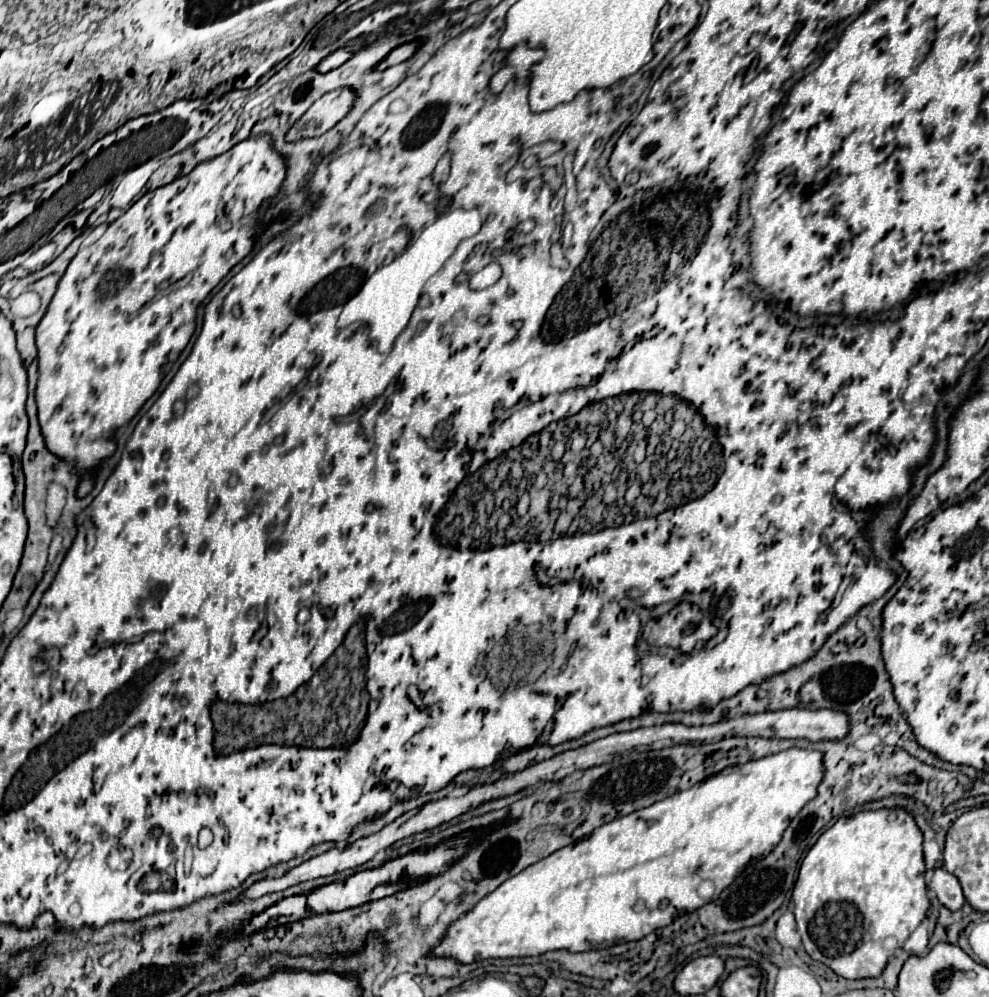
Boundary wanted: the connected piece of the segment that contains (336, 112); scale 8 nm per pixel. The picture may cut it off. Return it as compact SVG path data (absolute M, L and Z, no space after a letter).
M337 88L321 96L287 132L287 140L321 136L337 122L341 122L353 108L357 100L357 92L353 88Z

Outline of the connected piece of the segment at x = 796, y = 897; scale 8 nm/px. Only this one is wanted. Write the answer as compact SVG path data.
M903 808L865 810L853 816L843 816L819 836L801 862L791 896L803 948L813 960L829 966L835 974L849 980L879 978L883 974L889 956L905 944L931 906L927 898L927 868L921 842L921 830L913 816Z

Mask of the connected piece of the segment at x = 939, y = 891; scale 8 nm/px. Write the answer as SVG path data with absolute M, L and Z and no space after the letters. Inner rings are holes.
M935 868L931 882L929 882L929 890L933 890L937 894L939 902L943 906L947 906L949 910L959 910L965 904L959 880L943 868Z

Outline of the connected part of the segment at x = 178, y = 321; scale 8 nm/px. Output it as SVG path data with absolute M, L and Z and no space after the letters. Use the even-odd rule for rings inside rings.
M271 134L249 136L247 140L235 144L227 153L221 154L221 156L215 156L215 158L211 158L211 160L205 160L205 162L199 162L189 174L179 176L179 178L175 178L171 184L167 184L167 186L163 186L163 188L155 188L155 190L147 192L145 196L141 196L123 216L119 216L115 222L109 224L107 232L105 232L97 242L93 242L93 244L87 246L87 248L81 248L81 250L77 252L77 256L69 262L69 266L67 266L63 278L61 278L59 284L57 284L55 296L53 296L53 300L51 300L47 312L45 312L43 318L39 320L37 332L35 332L37 352L39 352L39 354L37 354L37 360L39 360L39 380L37 380L35 400L37 400L37 410L39 410L39 428L41 428L41 434L43 434L43 438L45 438L47 450L49 450L53 456L57 456L57 458L69 462L75 470L79 470L77 498L85 498L85 496L93 490L99 466L101 466L107 458L111 458L111 456L115 454L117 446L115 446L115 442L111 442L113 432L115 432L117 428L121 428L121 426L127 426L127 424L135 418L135 414L141 410L141 406L143 406L143 404L155 394L155 390L159 388L159 384L161 384L161 366L167 364L167 362L175 362L175 360L179 358L179 354L183 352L183 348L189 344L189 340L191 340L191 336L193 336L193 332L195 332L195 318L197 318L197 308L201 306L201 302L203 302L203 300L209 296L209 292L229 274L229 270L231 270L235 264L239 264L239 262L251 252L255 242L257 242L257 238L263 233L263 229L257 228L255 220L244 222L242 225L241 220L253 216L253 214L259 210L259 206L263 204L263 200L273 198L275 194L279 194L279 188L283 186L285 176L287 176L287 158L273 146L273 136L271 136ZM221 198L223 198L223 206L227 206L227 218L231 220L231 229L224 232L221 232L221 230L217 228L217 224L215 224L217 204L221 202ZM125 266L131 268L131 276L139 276L139 280L143 280L143 292L146 292L146 304L139 306L139 308L133 308L133 304L139 302L139 300L135 298L135 294L141 290L139 286L133 284L135 280L131 280L129 286L127 286L127 288L129 288L129 296L127 296L127 288L123 288L123 292L119 292L119 294L115 294L115 296L105 296L105 298L99 300L99 294L97 294L97 284L99 284L99 280L101 280L107 272L125 270ZM189 272L195 272L195 274L191 276L191 280L189 280L185 286L177 286L177 284L181 284L181 282L173 282L173 280L183 280Z

